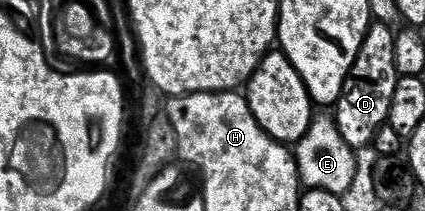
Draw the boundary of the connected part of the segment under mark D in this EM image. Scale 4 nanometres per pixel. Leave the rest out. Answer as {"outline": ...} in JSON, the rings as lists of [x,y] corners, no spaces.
{"outline":[[[372,23],[367,28],[365,39],[361,43],[361,51],[347,77],[345,87],[341,91],[341,99],[333,116],[341,131],[341,139],[349,143],[356,151],[368,148],[374,142],[376,133],[387,124],[389,107],[393,107],[393,91],[397,91],[399,72],[397,59],[393,59],[396,30],[389,25]]]}

